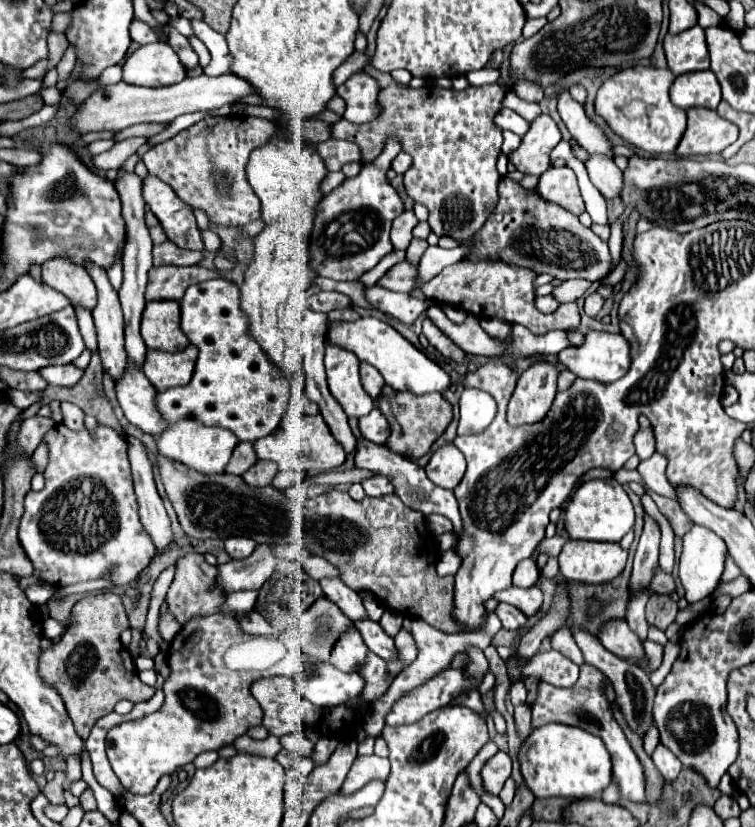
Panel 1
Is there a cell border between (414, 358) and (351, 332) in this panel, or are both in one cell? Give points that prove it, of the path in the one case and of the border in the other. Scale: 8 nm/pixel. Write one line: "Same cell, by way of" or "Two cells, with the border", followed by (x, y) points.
Same cell, by way of (374, 346)

